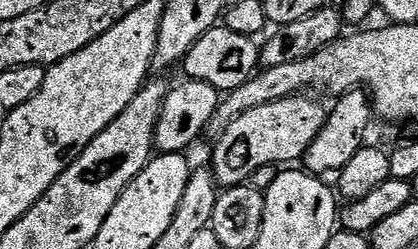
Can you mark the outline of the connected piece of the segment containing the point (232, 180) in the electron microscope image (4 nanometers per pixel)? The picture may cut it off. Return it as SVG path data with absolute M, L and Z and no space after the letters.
M309 96L281 98L277 102L263 104L263 108L243 112L243 116L236 118L215 142L217 147L213 150L211 169L217 177L218 187L240 186L248 183L259 168L293 164L296 158L297 161L304 159L307 148L311 148L311 140L319 136L326 117L326 107L312 102Z

